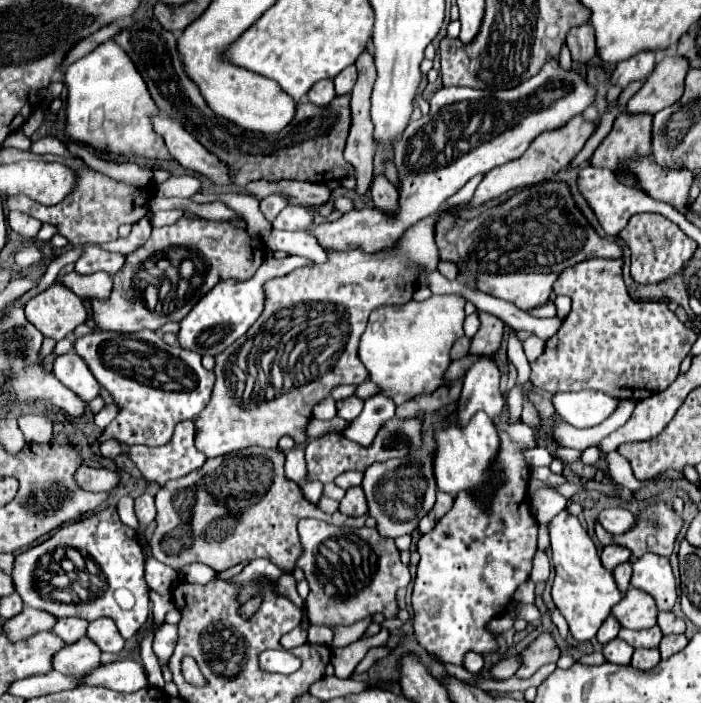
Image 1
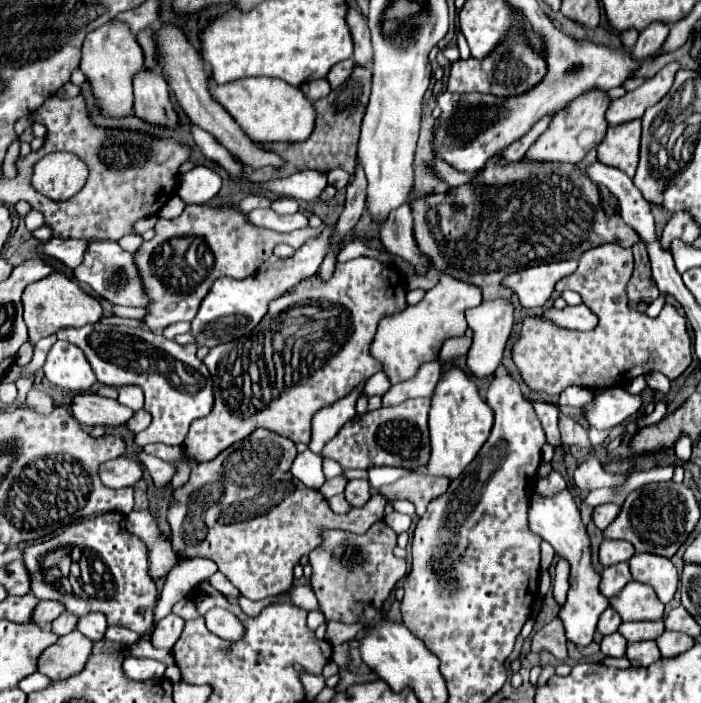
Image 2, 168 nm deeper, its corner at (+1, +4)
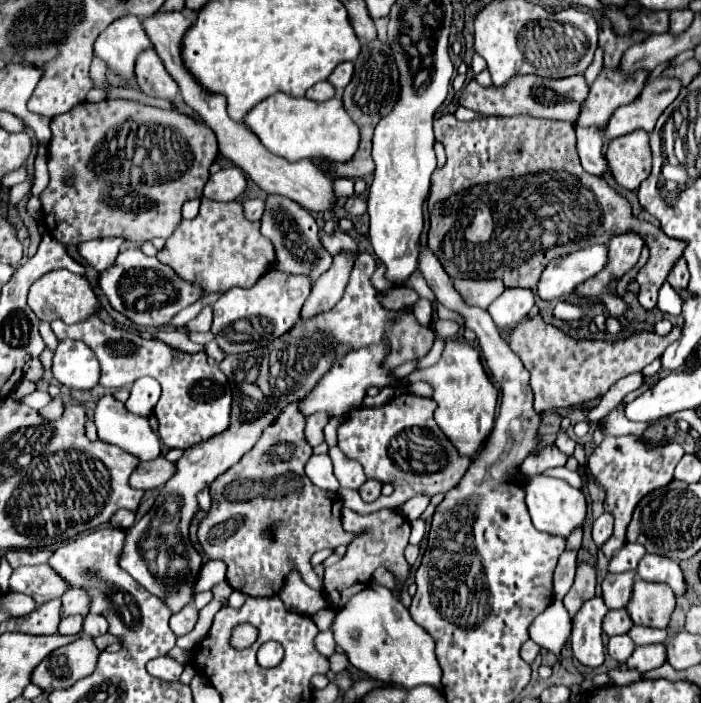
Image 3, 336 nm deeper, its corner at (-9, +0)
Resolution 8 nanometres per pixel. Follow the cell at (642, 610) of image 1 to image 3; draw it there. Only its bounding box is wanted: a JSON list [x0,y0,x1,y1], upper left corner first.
[626,578,676,628]

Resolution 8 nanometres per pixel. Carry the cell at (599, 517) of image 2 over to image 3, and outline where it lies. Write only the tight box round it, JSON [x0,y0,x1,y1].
[592,512,614,548]

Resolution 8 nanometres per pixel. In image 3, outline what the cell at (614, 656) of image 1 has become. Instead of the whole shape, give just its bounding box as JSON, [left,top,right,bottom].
[608,634,634,664]

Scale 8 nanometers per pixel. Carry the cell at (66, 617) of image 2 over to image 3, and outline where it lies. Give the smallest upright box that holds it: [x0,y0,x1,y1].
[58,616,82,634]

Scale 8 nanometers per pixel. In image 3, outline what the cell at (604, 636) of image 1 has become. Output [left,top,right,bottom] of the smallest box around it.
[602,608,632,636]

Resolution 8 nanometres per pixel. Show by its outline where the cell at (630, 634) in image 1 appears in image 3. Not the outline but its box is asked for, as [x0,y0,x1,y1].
[628,626,666,646]

